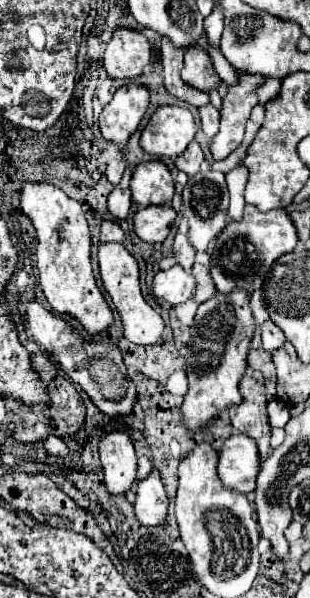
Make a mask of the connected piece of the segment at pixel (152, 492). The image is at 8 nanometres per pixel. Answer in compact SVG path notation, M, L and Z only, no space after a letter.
M156 468L148 474L148 478L138 480L134 510L136 510L136 518L144 526L166 524L168 498L160 480L160 472Z

